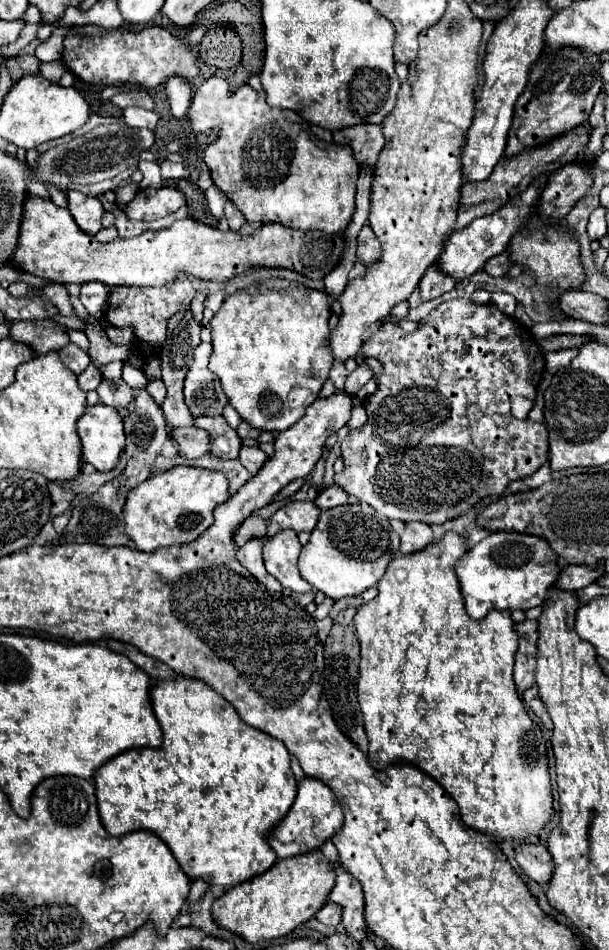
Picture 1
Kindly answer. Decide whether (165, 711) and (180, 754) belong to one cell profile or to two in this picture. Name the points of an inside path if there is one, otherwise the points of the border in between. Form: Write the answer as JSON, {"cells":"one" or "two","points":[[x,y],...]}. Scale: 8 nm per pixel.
{"cells":"one","points":[[172,733]]}

